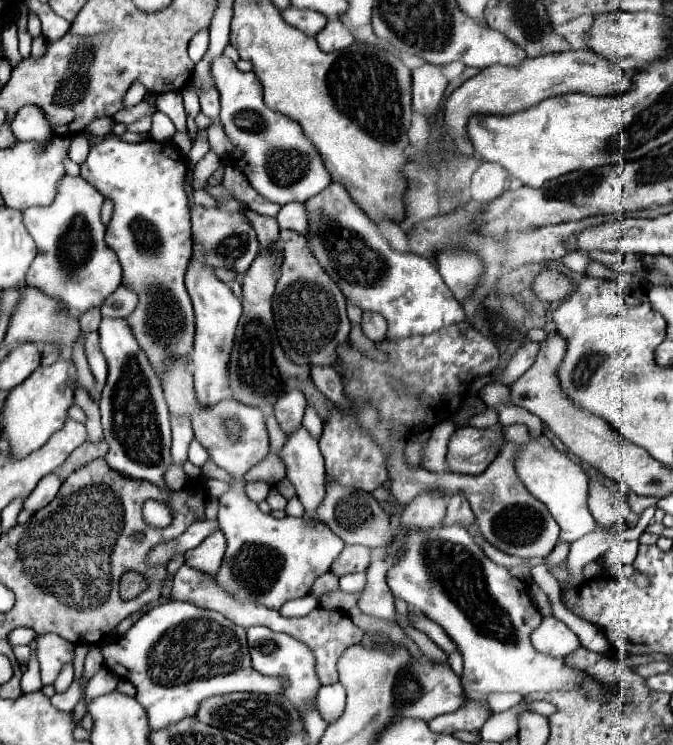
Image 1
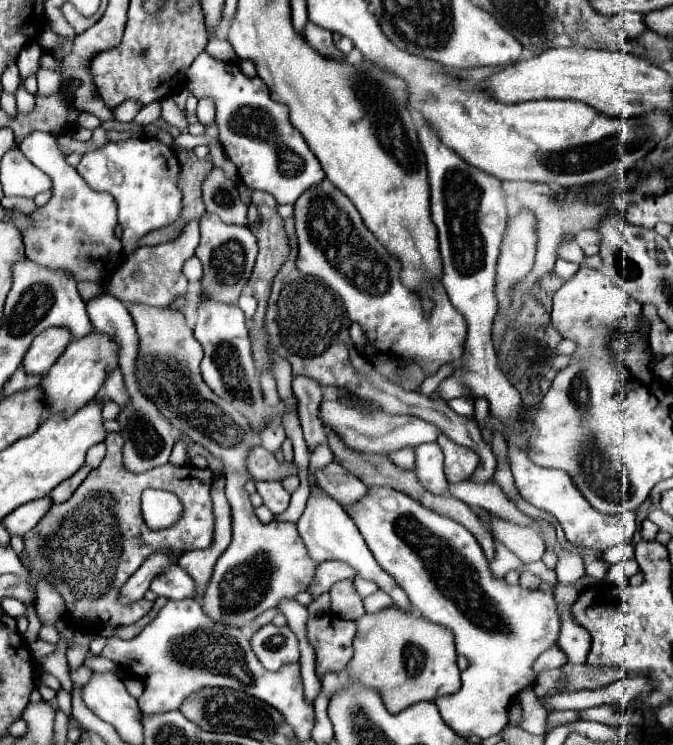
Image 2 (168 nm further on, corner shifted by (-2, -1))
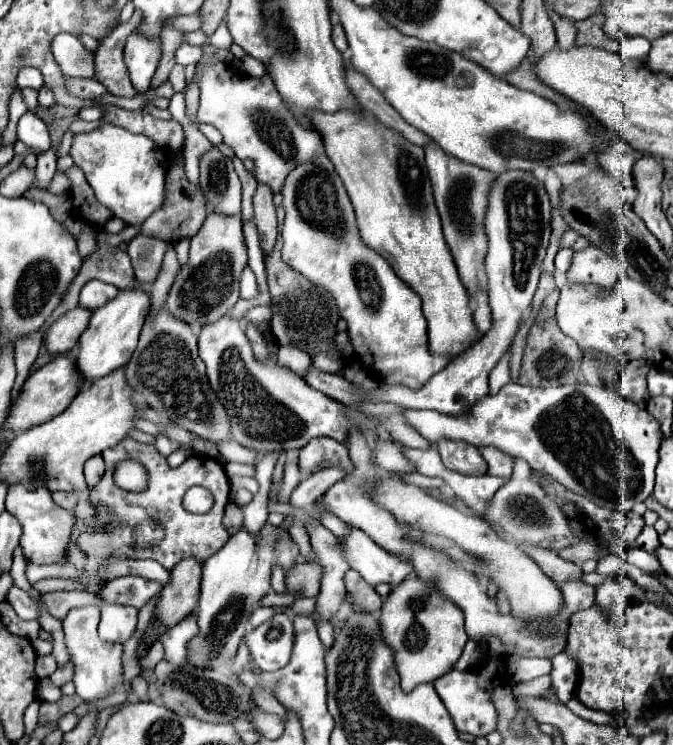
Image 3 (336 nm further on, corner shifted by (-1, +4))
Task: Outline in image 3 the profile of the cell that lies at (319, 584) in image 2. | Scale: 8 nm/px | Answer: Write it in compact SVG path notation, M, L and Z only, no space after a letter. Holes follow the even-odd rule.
M296 564L286 572L286 590L298 598L316 598L320 592L322 566L320 564Z

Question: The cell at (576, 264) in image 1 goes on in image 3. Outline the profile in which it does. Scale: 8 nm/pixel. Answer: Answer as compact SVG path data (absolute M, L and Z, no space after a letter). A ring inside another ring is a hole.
M562 248L558 250L556 258L554 258L554 266L558 272L566 272L570 268L570 262L572 262L572 248Z

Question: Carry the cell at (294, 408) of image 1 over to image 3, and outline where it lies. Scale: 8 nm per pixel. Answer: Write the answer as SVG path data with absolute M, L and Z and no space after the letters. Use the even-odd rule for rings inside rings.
M288 464L286 466L286 472L284 472L284 480L282 480L282 488L280 488L280 502L288 502L290 500L290 494L292 494L292 490L300 484L300 480L302 480L302 474L300 474L300 470L298 470L298 466L296 464Z

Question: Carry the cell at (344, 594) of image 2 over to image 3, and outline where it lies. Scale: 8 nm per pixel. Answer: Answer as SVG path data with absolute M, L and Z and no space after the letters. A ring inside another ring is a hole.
M350 570L346 580L346 590L352 594L354 604L366 612L378 612L382 606L382 598L378 596L378 592L374 590L374 586L370 586L368 582L364 582L364 578L360 578L360 574L356 570Z

